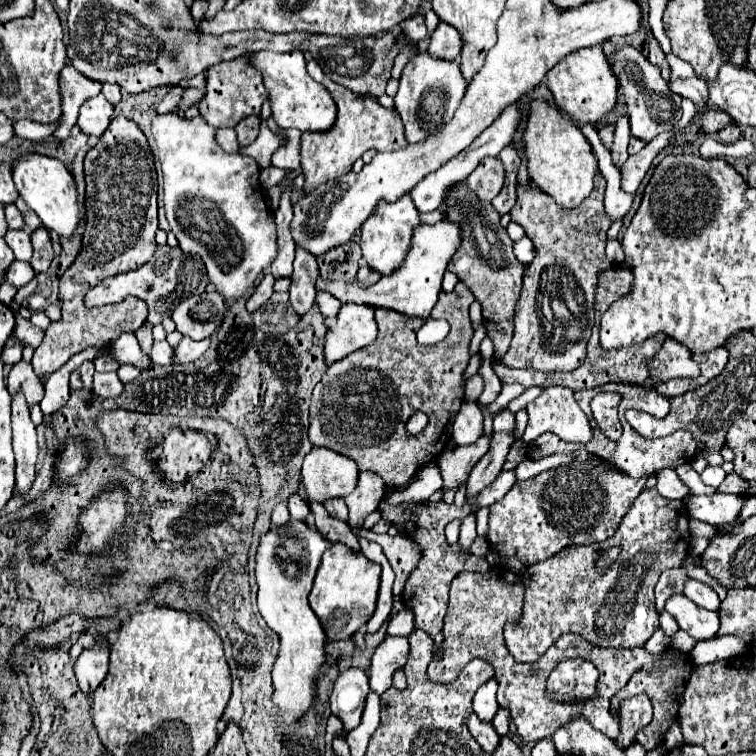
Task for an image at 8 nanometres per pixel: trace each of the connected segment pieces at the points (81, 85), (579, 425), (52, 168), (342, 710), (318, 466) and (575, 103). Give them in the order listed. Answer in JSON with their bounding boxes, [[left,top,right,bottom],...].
[[53,63,101,141],[523,387,593,443],[13,153,81,239],[329,669,369,729],[301,447,357,503],[547,45,617,123]]

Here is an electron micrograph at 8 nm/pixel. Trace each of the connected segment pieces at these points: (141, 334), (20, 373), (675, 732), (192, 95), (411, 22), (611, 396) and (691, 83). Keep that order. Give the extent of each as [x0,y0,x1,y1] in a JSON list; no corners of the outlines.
[[137,323,153,353],[7,361,43,405],[665,723,683,751],[179,87,203,111],[401,13,427,41],[591,393,622,441],[668,79,707,107]]

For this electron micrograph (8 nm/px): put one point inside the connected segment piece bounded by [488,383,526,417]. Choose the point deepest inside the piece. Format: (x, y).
(502, 401)

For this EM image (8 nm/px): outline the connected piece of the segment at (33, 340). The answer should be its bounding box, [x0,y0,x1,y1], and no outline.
[13,315,43,347]

